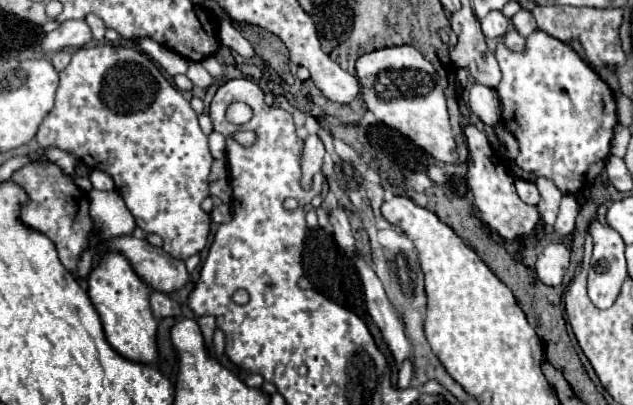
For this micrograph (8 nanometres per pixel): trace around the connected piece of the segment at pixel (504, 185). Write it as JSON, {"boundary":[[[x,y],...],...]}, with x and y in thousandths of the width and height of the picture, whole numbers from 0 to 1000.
{"boundary":[[[738,309],[731,319],[735,343],[738,343],[738,363],[741,363],[741,427],[738,427],[738,447],[741,462],[750,481],[750,511],[760,521],[760,546],[769,551],[776,565],[782,565],[798,595],[814,595],[814,590],[829,590],[836,585],[848,556],[861,551],[861,556],[874,556],[877,546],[861,546],[861,541],[877,541],[883,526],[883,496],[886,481],[883,472],[874,462],[874,452],[867,442],[852,442],[852,472],[855,472],[855,496],[848,506],[820,506],[820,546],[814,546],[814,442],[810,437],[798,437],[788,447],[788,422],[798,422],[798,412],[788,402],[788,393],[782,388],[769,338],[763,323],[757,323],[750,309]]]}

